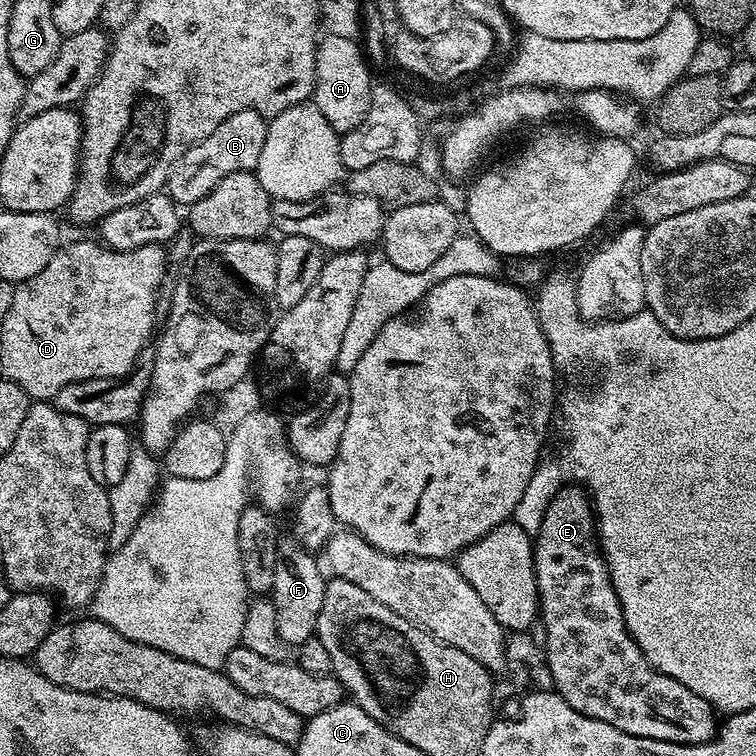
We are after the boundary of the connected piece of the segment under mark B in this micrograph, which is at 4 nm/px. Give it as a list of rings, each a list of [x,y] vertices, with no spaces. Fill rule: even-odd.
[[[247,108],[238,110],[238,114],[230,114],[230,118],[226,118],[226,122],[218,126],[218,130],[214,130],[214,134],[190,145],[182,154],[182,158],[178,158],[168,176],[167,195],[171,196],[177,205],[190,206],[206,198],[210,190],[214,190],[214,186],[222,182],[222,178],[235,172],[252,172],[258,166],[258,158],[266,142],[267,129],[268,120],[254,110]]]

